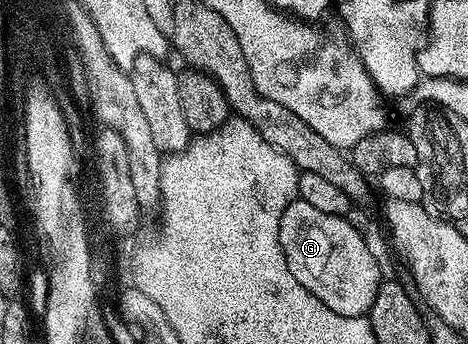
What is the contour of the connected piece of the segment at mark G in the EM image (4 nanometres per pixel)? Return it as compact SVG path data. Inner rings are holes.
M295 198L284 209L284 217L280 217L280 245L284 249L284 257L288 261L288 269L292 269L292 277L304 285L332 313L340 313L344 317L365 316L369 312L372 301L376 301L376 293L379 285L384 282L384 275L378 268L379 256L368 249L364 237L352 229L352 225L346 220L344 215L333 215L332 213L323 213L313 205L308 205L308 201Z

